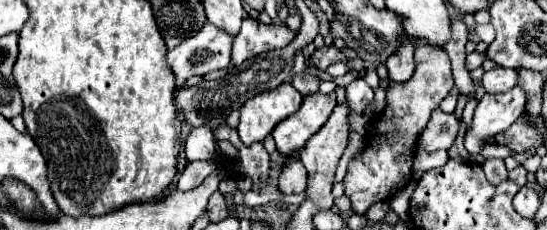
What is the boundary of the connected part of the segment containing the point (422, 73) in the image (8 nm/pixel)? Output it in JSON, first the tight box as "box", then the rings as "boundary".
{"box":[343,44,453,214],"boundary":[[[427,44],[417,46],[413,78],[403,84],[389,82],[385,110],[373,120],[367,134],[365,150],[357,158],[353,158],[347,168],[343,186],[345,196],[351,200],[355,214],[365,214],[373,204],[391,200],[401,188],[405,188],[405,184],[411,180],[417,140],[427,128],[433,110],[441,104],[441,100],[449,94],[451,88],[453,76],[447,52],[431,48]]]}

